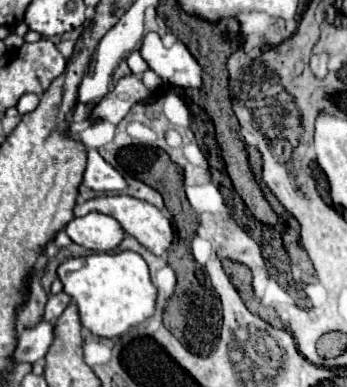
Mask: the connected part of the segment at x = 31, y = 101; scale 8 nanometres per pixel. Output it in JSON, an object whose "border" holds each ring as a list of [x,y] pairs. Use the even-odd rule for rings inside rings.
{"border":[[[24,94],[24,96],[18,100],[18,104],[16,104],[20,116],[26,114],[26,112],[32,112],[32,110],[38,106],[38,100],[40,100],[38,94]]]}

